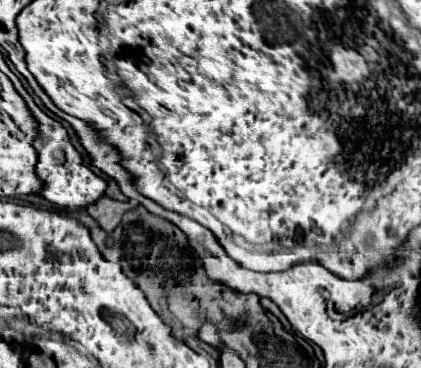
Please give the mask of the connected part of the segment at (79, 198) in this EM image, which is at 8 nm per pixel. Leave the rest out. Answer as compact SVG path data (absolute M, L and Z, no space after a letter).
M31 97L27 99L27 107L31 109L31 113L35 115L35 119L41 123L39 125L39 131L41 135L33 142L33 146L39 151L39 163L37 163L37 175L45 181L45 189L43 189L43 197L61 207L61 209L83 209L83 207L89 207L93 203L99 201L99 197L105 195L107 191L107 181L99 175L95 175L89 167L83 165L83 159L81 159L81 153L73 147L69 135L67 135L67 129L63 127L61 121L49 117L39 105L37 105L37 99Z

